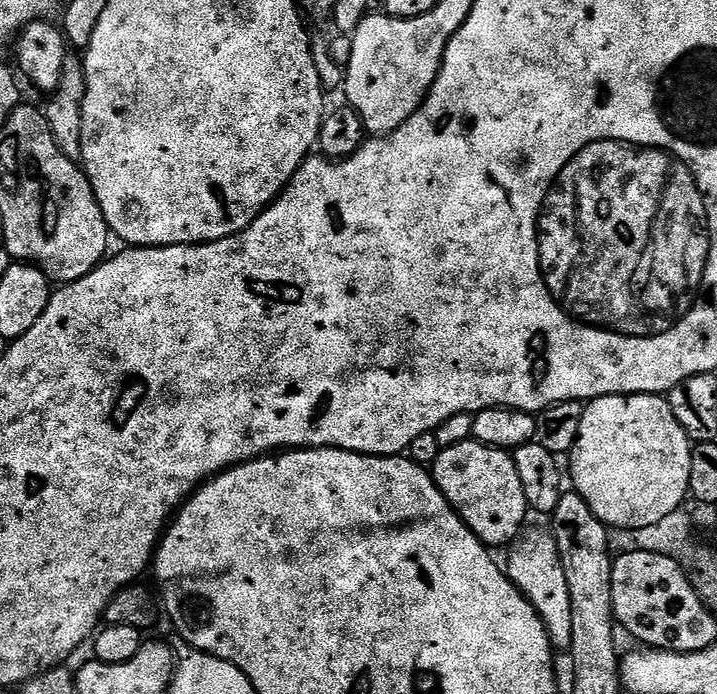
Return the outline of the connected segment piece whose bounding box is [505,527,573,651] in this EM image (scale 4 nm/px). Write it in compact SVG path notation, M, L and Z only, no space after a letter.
M544 527L527 529L513 545L505 575L516 588L531 602L547 630L553 649L567 651L573 640L570 615L570 590L566 574L562 569L556 539Z

